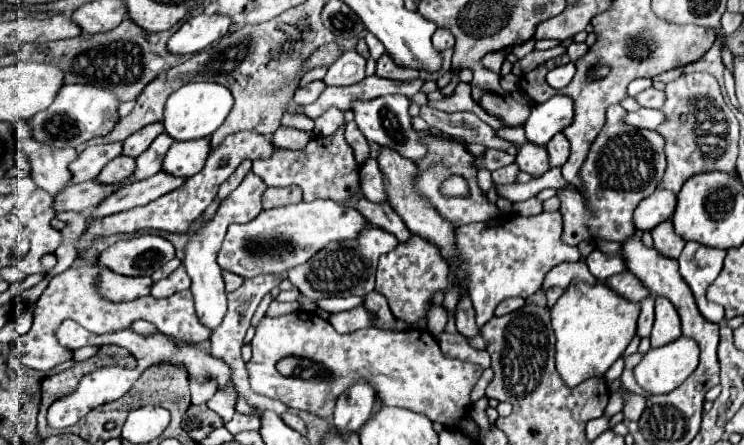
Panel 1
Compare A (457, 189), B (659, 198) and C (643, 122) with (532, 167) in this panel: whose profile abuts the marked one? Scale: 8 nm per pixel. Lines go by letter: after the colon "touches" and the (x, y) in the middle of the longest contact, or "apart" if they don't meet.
A: apart
B: apart
C: apart

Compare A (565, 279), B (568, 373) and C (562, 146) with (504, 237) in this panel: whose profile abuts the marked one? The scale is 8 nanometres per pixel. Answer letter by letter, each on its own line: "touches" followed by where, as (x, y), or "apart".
A: touches (554, 266)
B: apart
C: apart

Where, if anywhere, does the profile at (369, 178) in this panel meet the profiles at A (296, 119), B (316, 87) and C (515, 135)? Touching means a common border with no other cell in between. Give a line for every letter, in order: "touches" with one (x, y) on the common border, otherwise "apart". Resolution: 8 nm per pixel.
A: apart
B: apart
C: apart

